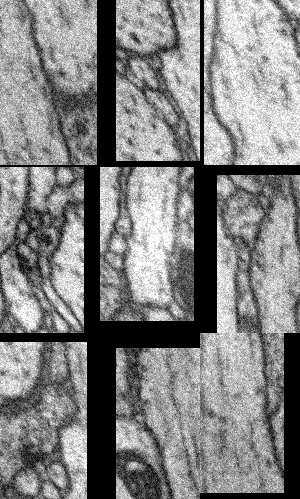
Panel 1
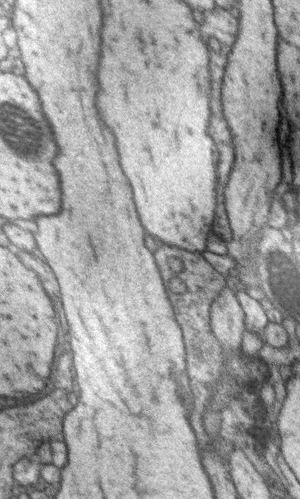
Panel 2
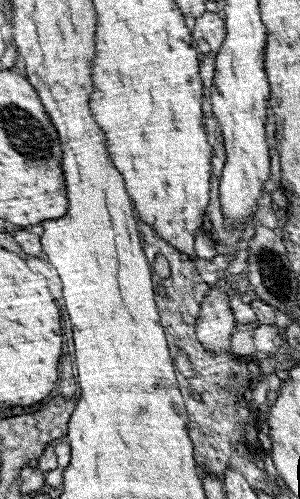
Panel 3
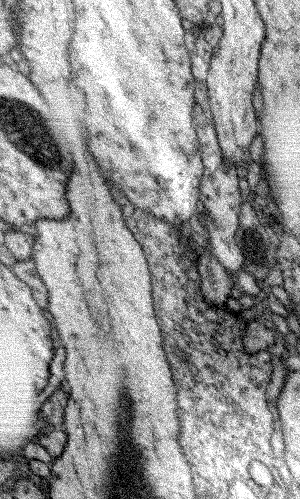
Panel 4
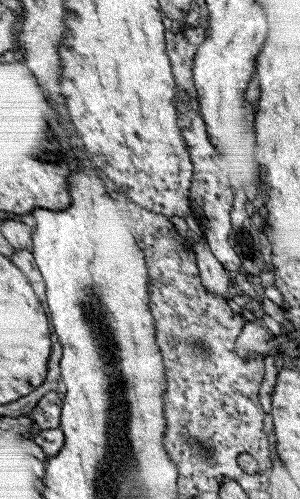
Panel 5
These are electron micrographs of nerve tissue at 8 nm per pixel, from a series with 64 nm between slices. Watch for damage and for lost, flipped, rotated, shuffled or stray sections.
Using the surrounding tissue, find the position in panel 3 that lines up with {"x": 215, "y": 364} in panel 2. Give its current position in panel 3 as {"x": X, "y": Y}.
{"x": 208, "y": 380}

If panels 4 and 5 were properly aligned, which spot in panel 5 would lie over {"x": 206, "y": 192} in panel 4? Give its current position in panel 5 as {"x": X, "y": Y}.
{"x": 202, "y": 195}

